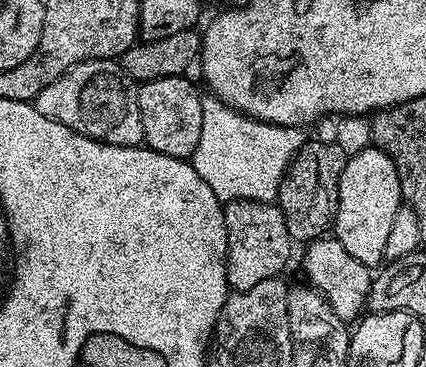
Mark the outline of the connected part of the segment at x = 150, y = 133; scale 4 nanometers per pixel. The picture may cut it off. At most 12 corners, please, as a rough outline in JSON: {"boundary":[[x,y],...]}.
{"boundary":[[189,75],[137,85],[142,139],[190,160],[204,126]]}

